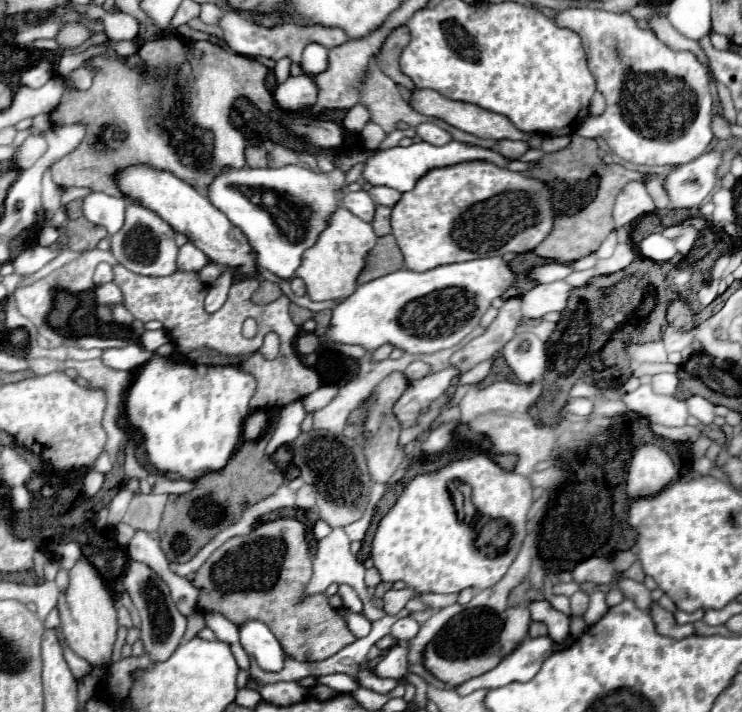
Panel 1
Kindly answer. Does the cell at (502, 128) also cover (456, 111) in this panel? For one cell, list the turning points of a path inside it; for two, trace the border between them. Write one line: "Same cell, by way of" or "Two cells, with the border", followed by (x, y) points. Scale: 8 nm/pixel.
Same cell, by way of (479, 127)

